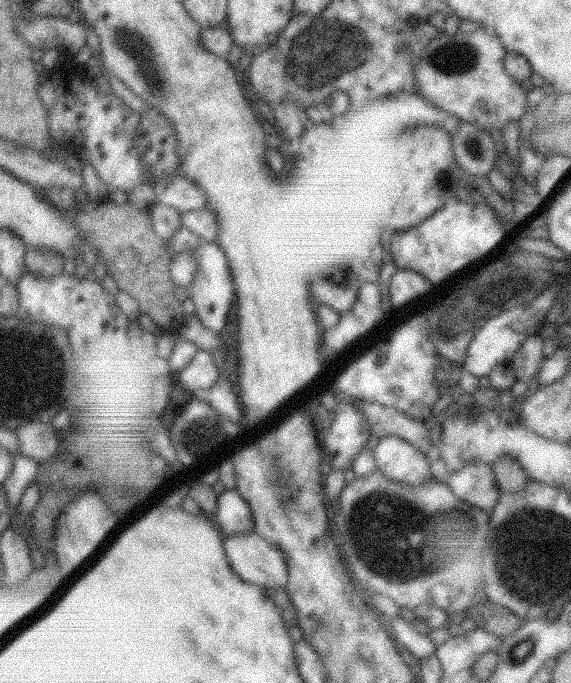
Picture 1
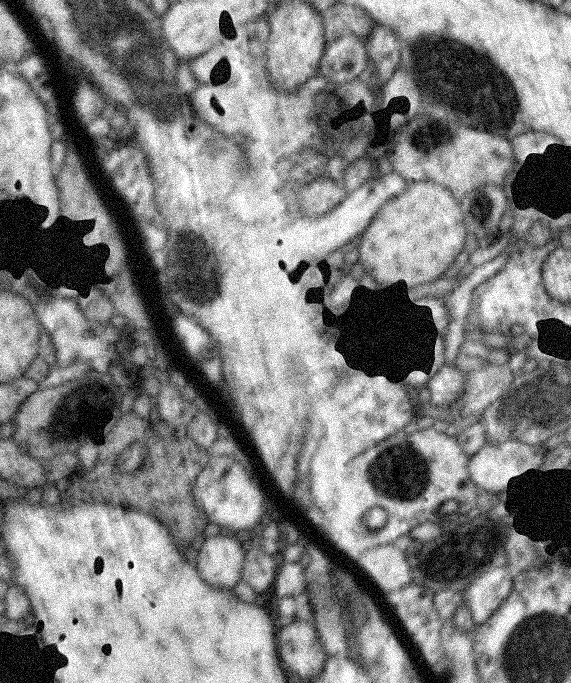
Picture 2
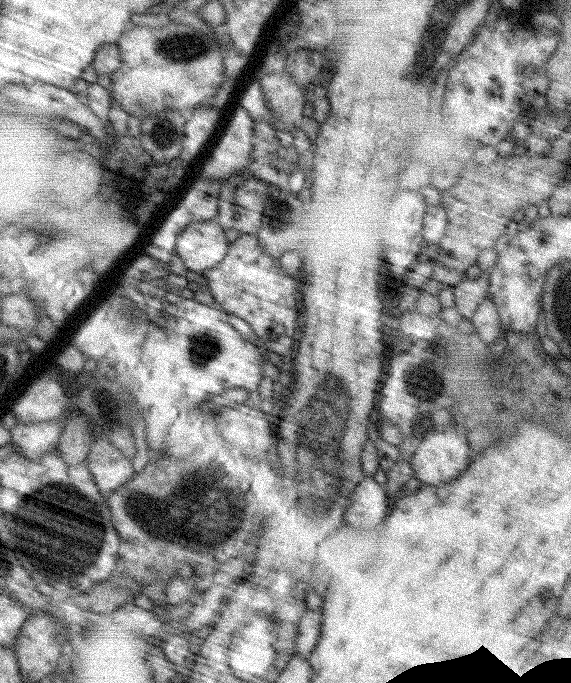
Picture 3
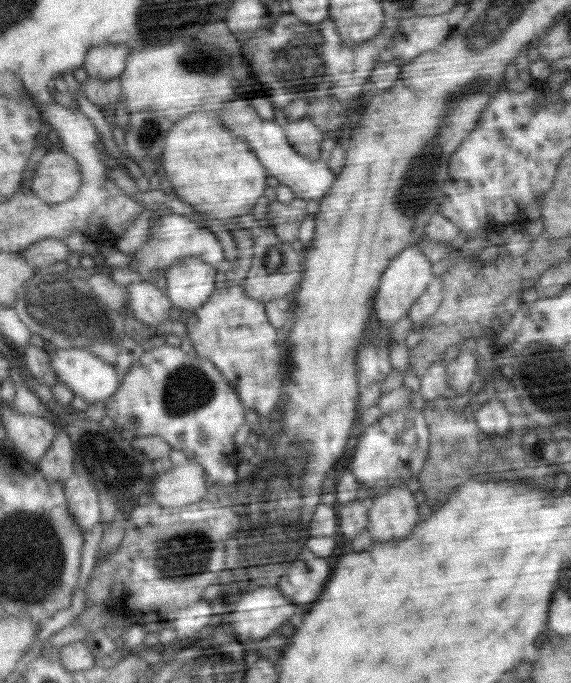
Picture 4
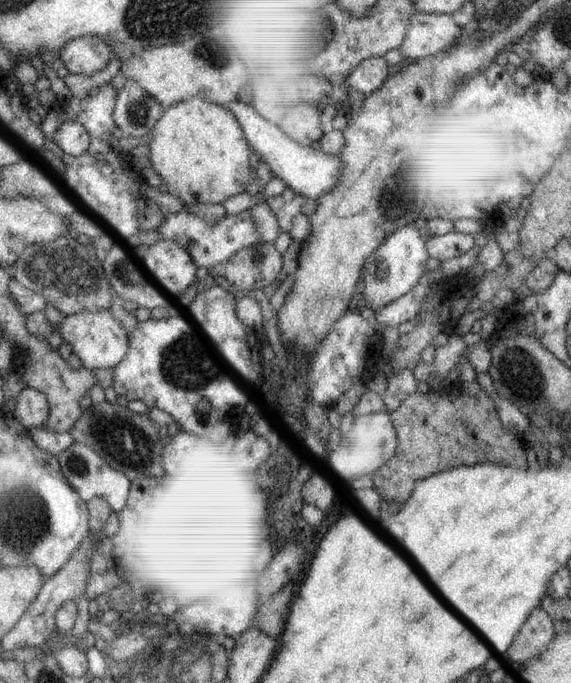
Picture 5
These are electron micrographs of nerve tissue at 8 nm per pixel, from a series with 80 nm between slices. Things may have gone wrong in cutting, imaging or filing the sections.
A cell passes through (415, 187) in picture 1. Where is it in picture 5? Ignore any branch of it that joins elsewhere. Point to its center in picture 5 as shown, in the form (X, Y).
(196, 145)

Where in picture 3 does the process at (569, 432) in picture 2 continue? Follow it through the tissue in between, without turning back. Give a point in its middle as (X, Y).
(19, 311)

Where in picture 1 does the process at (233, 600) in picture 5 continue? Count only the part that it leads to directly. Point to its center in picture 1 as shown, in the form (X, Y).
(253, 559)

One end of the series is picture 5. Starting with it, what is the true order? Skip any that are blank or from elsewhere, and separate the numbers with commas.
5, 2, 4, 3, 1

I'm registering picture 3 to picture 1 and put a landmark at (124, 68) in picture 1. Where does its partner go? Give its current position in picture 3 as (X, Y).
(467, 20)

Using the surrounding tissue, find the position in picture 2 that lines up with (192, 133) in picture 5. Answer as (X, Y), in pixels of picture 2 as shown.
(422, 212)

